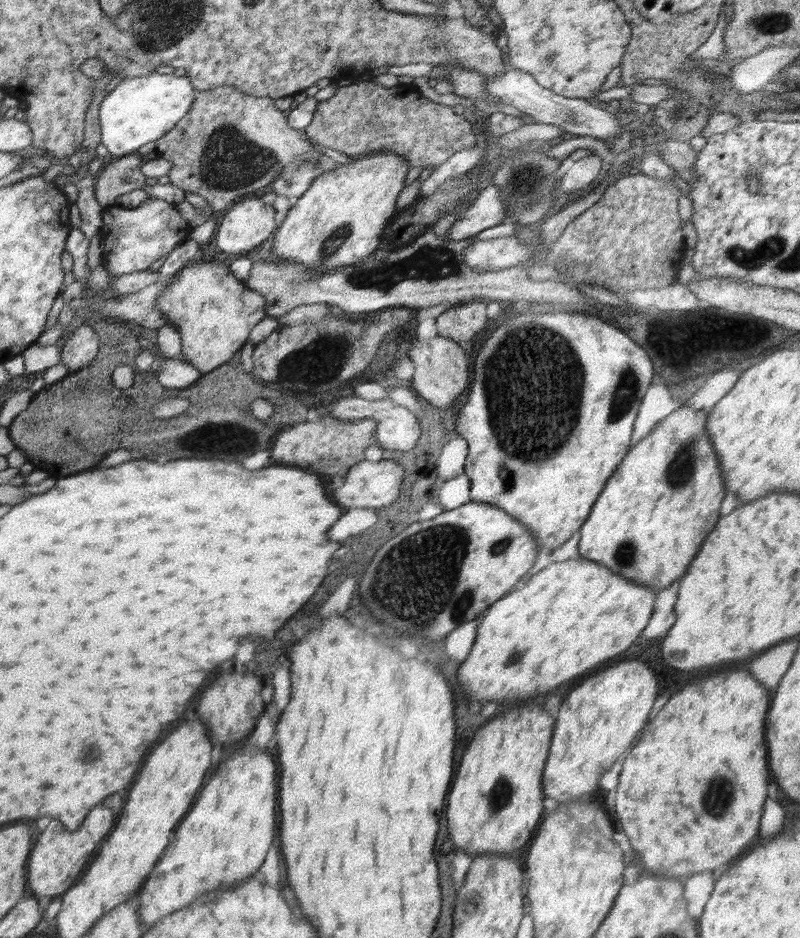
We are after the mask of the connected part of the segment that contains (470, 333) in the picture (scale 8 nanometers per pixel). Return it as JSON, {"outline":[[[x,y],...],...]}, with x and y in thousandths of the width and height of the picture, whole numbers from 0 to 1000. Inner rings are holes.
{"outline":[[[606,320],[563,326],[545,340],[548,357],[559,358],[568,365],[590,362],[611,340]]]}

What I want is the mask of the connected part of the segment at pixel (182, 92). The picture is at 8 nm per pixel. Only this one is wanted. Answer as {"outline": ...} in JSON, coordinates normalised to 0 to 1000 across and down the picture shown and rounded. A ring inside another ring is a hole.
{"outline":[[[200,77],[141,90],[124,115],[126,151],[138,162],[138,173],[196,150],[215,139],[240,115],[245,97],[235,80],[228,82]]]}

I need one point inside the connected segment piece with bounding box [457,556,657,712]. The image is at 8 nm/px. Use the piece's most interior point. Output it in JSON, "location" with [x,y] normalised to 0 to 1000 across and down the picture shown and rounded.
{"location":[713,657]}

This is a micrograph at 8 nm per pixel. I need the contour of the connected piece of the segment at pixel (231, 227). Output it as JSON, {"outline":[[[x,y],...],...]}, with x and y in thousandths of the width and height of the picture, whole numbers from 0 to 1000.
{"outline":[[[310,209],[293,216],[285,226],[280,228],[275,239],[270,243],[270,262],[273,262],[276,274],[290,276],[293,274],[311,269],[315,264],[321,264],[343,245],[346,240],[344,237],[344,224],[340,219],[334,219],[328,211]]]}

